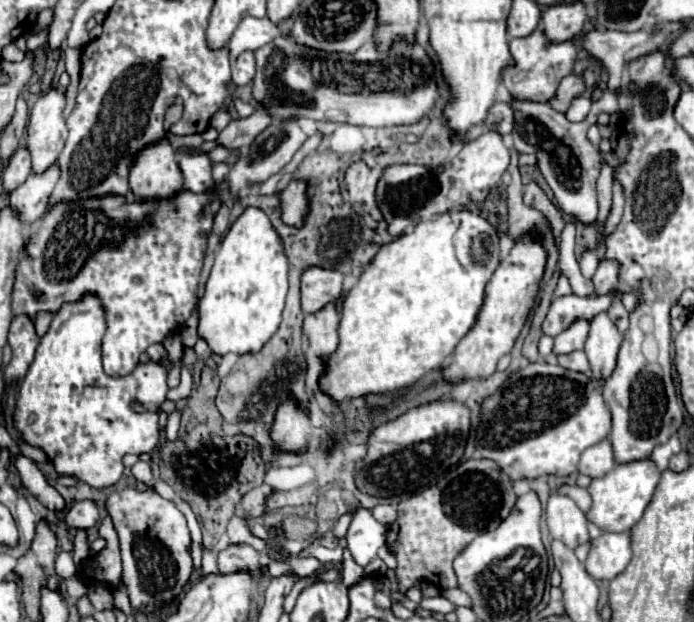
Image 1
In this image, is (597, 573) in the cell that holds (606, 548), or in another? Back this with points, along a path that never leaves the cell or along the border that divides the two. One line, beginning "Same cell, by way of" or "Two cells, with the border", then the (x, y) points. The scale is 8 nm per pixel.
Same cell, by way of (606, 564)

